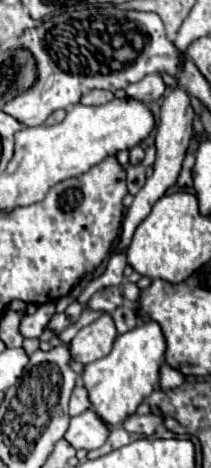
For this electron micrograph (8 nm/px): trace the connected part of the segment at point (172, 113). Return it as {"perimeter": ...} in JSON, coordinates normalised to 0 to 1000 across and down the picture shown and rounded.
{"perimeter":[[[834,186],[758,224],[758,259],[739,271],[739,348],[730,348],[730,374],[701,378],[692,395],[654,408],[654,417],[635,421],[635,434],[616,438],[616,447],[597,451],[597,464],[578,472],[578,494],[569,494],[569,515],[550,524],[550,532],[597,532],[654,476],[673,468],[692,468],[692,459],[711,455],[711,442],[787,412],[796,400],[815,400],[834,391],[834,378],[863,361],[863,344],[882,335],[882,318],[900,310],[900,293],[910,293],[910,254],[919,254],[919,237],[900,229],[900,207],[872,190]]]}

